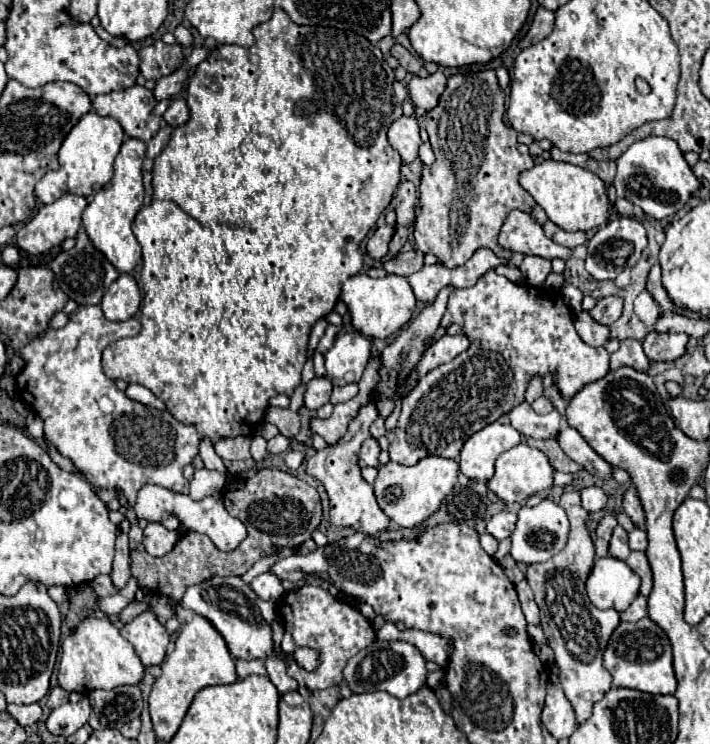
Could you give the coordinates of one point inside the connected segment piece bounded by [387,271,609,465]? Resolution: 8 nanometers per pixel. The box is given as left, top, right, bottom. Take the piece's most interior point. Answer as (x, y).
(517, 332)

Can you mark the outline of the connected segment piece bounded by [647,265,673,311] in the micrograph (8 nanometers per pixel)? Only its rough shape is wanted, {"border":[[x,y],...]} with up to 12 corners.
{"border":[[661,267],[649,271],[647,291],[665,311],[673,309],[661,285]]}

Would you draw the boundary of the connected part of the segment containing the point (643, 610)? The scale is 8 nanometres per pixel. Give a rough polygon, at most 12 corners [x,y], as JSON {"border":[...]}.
{"border":[[643,595],[621,613],[621,621],[635,623],[647,617]]}

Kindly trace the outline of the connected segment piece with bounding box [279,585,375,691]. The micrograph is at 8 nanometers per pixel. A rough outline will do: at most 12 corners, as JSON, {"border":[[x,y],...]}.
{"border":[[303,585],[279,605],[319,667],[293,667],[307,689],[343,681],[345,663],[375,641],[371,623],[329,591]]}

